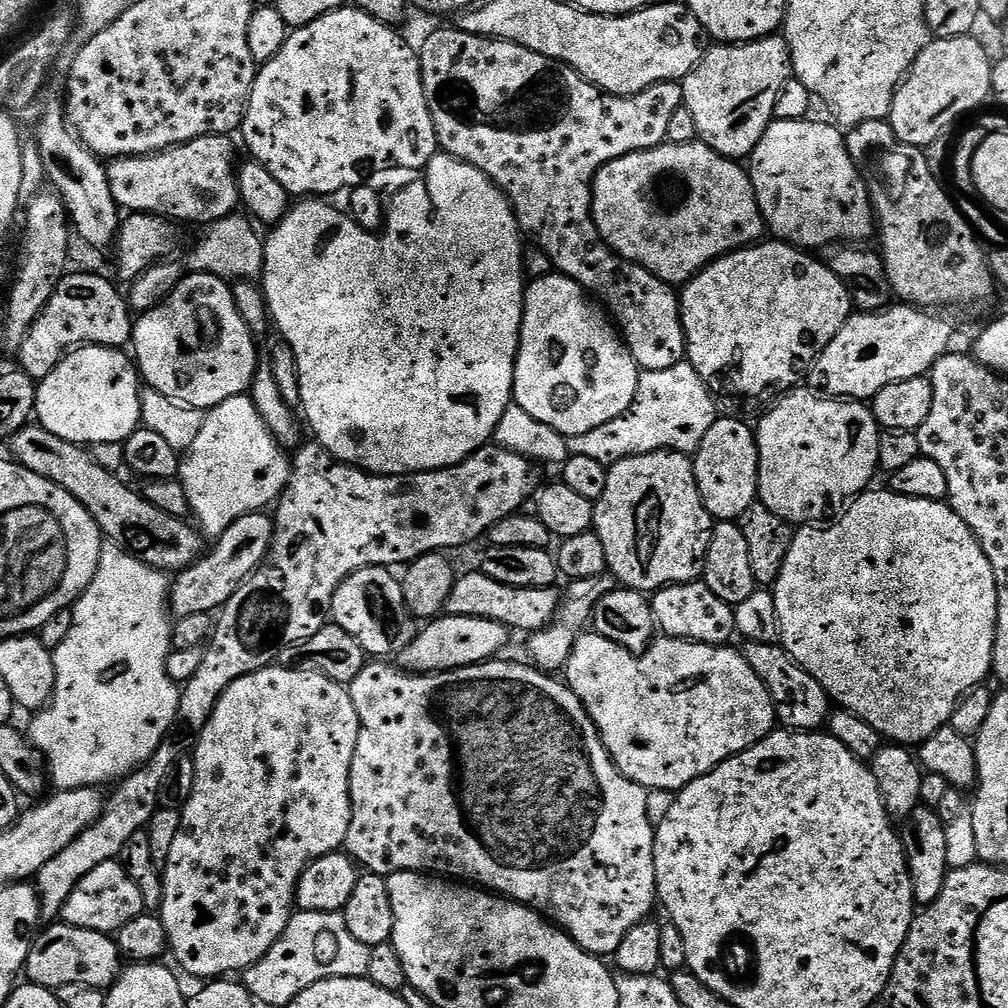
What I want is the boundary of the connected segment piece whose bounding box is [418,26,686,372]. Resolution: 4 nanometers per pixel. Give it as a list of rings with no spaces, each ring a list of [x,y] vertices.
[[[456,26],[440,28],[437,32],[430,33],[425,38],[424,45],[419,45],[418,55],[420,57],[422,86],[426,94],[426,102],[430,106],[430,118],[434,118],[437,145],[447,155],[482,170],[482,174],[490,177],[492,183],[497,184],[504,191],[504,197],[512,204],[512,208],[516,212],[516,221],[520,223],[521,233],[535,247],[542,249],[548,255],[553,269],[559,275],[568,276],[574,282],[578,282],[584,287],[585,292],[598,298],[598,300],[600,296],[601,301],[599,300],[599,303],[610,313],[615,327],[624,343],[627,344],[638,367],[645,372],[653,372],[654,370],[670,370],[670,366],[681,363],[686,356],[686,345],[684,343],[684,327],[680,317],[680,297],[674,291],[673,285],[664,283],[653,272],[647,272],[641,264],[634,264],[631,260],[625,260],[623,256],[612,251],[608,243],[600,237],[596,219],[592,217],[592,183],[596,180],[596,175],[602,170],[602,166],[606,166],[631,152],[657,148],[667,141],[666,129],[670,117],[674,114],[674,110],[682,107],[684,102],[683,87],[679,83],[669,82],[655,84],[633,96],[612,96],[609,92],[603,92],[601,88],[596,88],[589,80],[583,80],[576,71],[562,62],[546,58],[534,50],[526,50],[526,46],[518,46],[509,40],[493,40],[491,36],[475,36],[469,32],[461,32],[459,27]]]

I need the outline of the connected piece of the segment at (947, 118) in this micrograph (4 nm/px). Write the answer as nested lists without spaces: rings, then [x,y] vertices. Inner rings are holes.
[[[975,35],[955,36],[945,40],[936,38],[929,42],[922,54],[912,64],[908,75],[900,83],[894,94],[892,109],[888,115],[888,123],[891,124],[894,134],[902,142],[906,142],[915,148],[927,149],[959,116],[975,110],[979,104],[989,103],[992,95],[992,65],[993,57],[988,57],[988,52],[976,41]]]

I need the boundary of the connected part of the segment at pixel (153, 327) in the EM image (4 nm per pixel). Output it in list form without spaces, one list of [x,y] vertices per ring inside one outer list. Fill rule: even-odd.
[[[189,271],[169,296],[164,297],[149,312],[139,313],[135,317],[130,348],[147,387],[158,394],[166,394],[166,398],[177,400],[187,408],[207,410],[226,402],[226,398],[242,396],[249,391],[258,365],[256,344],[257,337],[253,336],[246,322],[242,322],[238,306],[234,306],[229,281],[211,276],[208,272]]]

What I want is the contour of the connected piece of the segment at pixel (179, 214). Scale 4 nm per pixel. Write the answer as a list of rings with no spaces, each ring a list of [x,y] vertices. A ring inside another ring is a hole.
[[[231,135],[203,136],[188,144],[177,144],[164,152],[154,152],[151,156],[122,156],[113,159],[107,165],[110,194],[114,194],[114,202],[122,210],[129,213],[151,212],[153,216],[163,216],[169,222],[185,220],[188,224],[207,226],[215,220],[231,216],[240,204],[240,187],[236,181],[238,159],[232,139]]]

